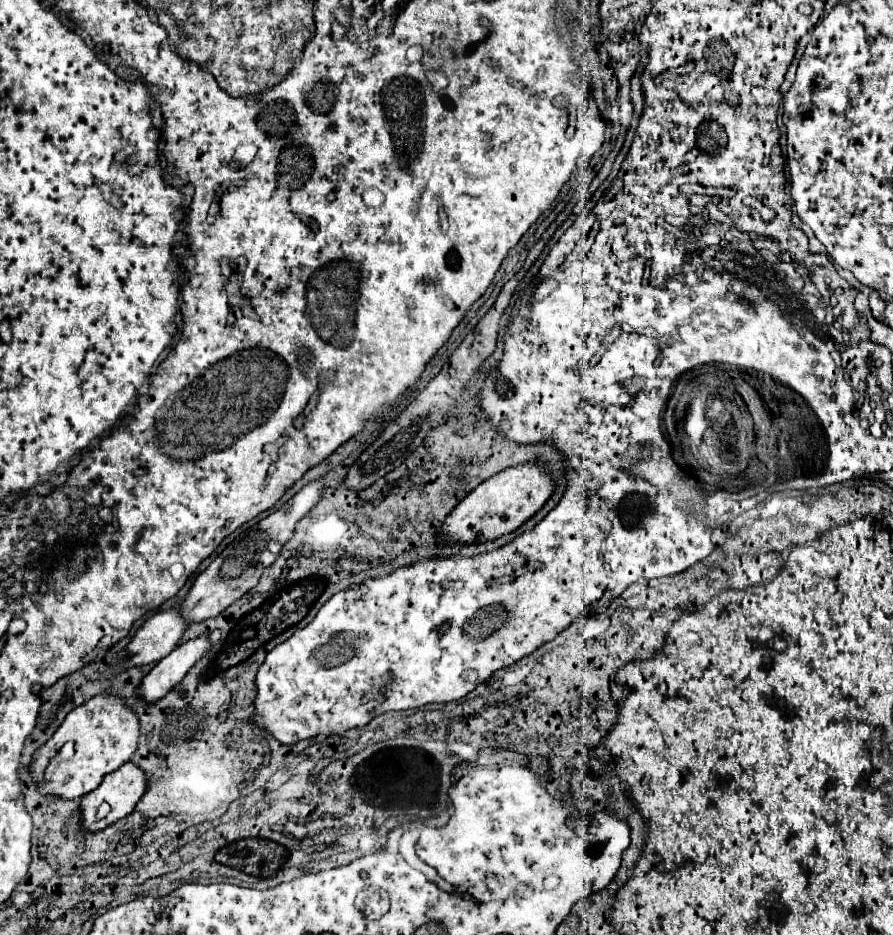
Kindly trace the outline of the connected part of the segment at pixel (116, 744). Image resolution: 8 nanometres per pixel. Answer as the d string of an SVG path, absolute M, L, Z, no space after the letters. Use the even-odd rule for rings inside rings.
M114 693L94 695L86 703L72 709L66 715L64 723L58 727L58 731L38 749L32 763L34 779L44 781L42 793L52 793L66 799L80 799L82 795L94 791L102 783L104 775L116 771L126 761L130 761L132 753L138 749L138 739L140 739L140 719L136 711L126 707L120 695ZM66 741L74 741L76 753L72 759L62 761L58 769L48 777L44 773L46 765Z

